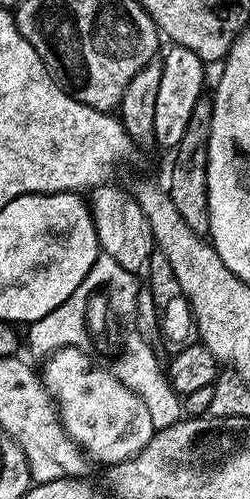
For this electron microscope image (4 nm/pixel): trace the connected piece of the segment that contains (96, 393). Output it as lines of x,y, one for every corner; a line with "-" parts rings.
63,347
58,349
51,357
43,360
42,378
44,387
50,393
50,397
56,402
60,412
60,420
66,429
68,436
74,440
89,460
111,465
121,463
137,455
152,440
154,430
150,421
150,414
146,405
130,388
122,383
118,377
112,375
107,366
92,371
92,359
87,350
79,347

